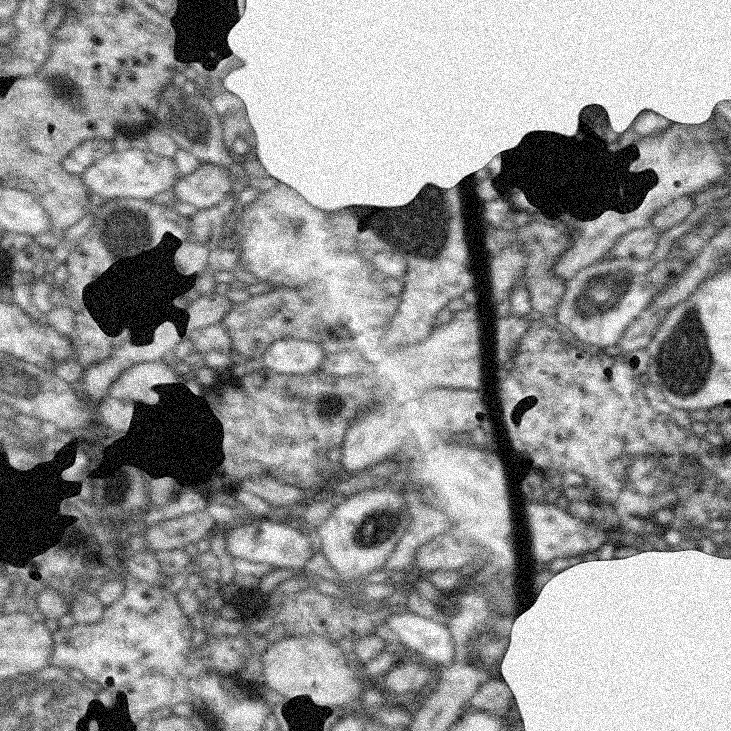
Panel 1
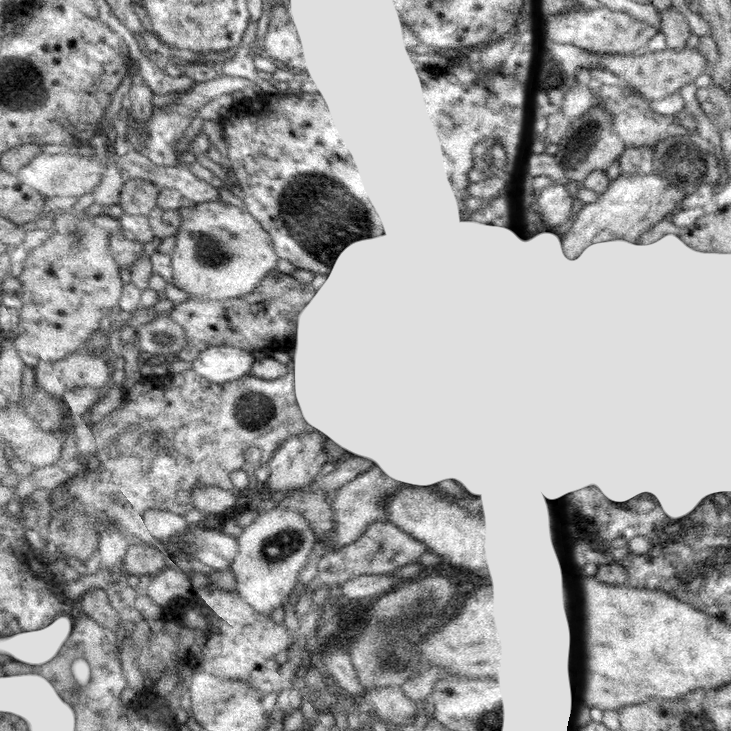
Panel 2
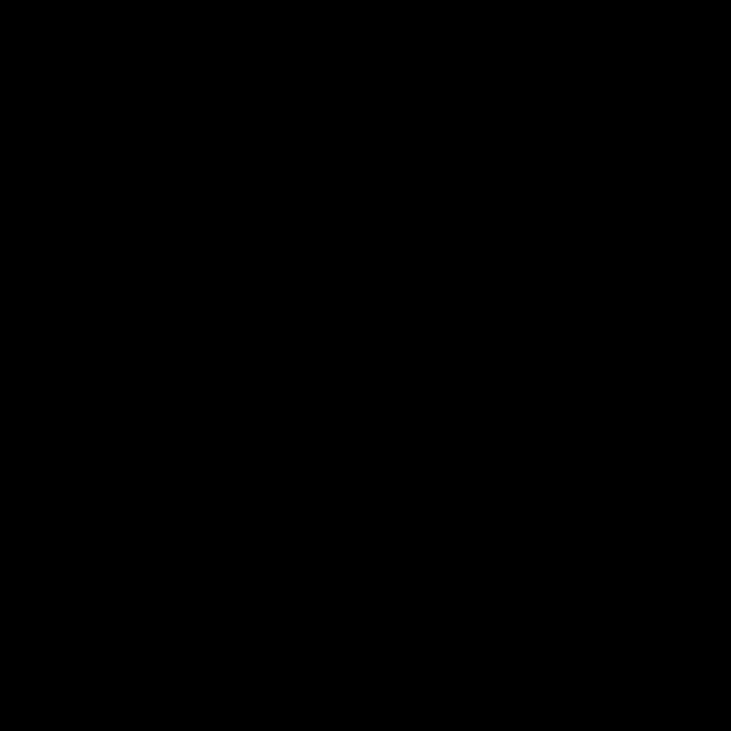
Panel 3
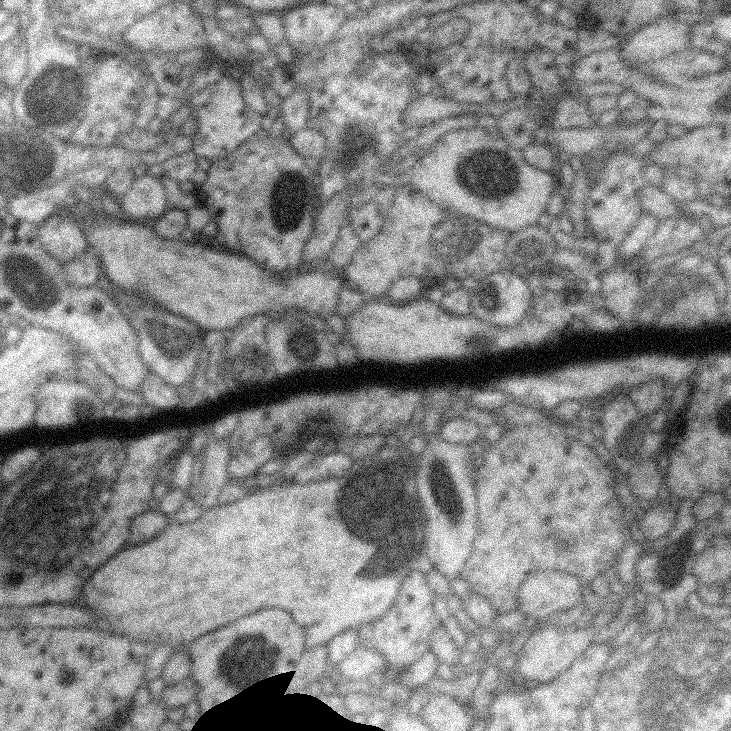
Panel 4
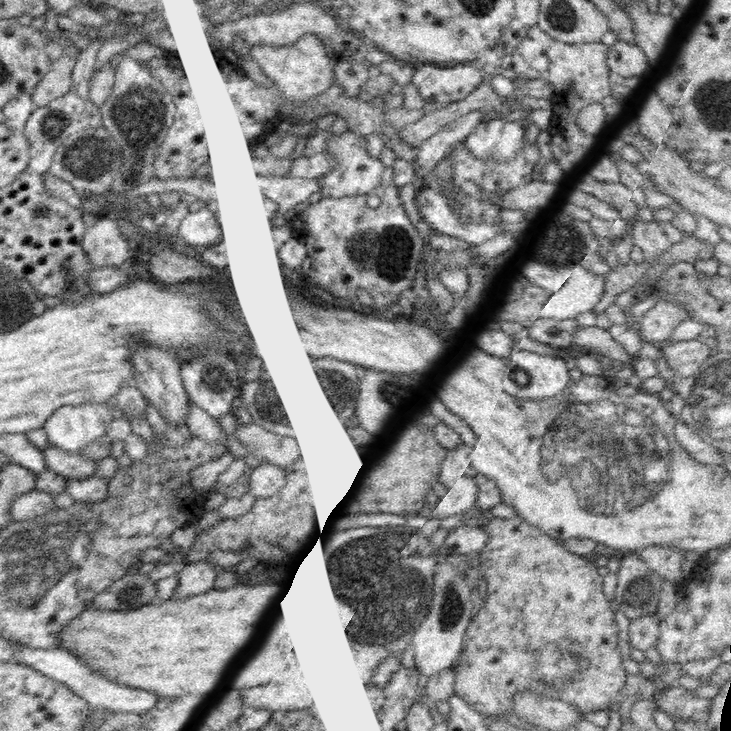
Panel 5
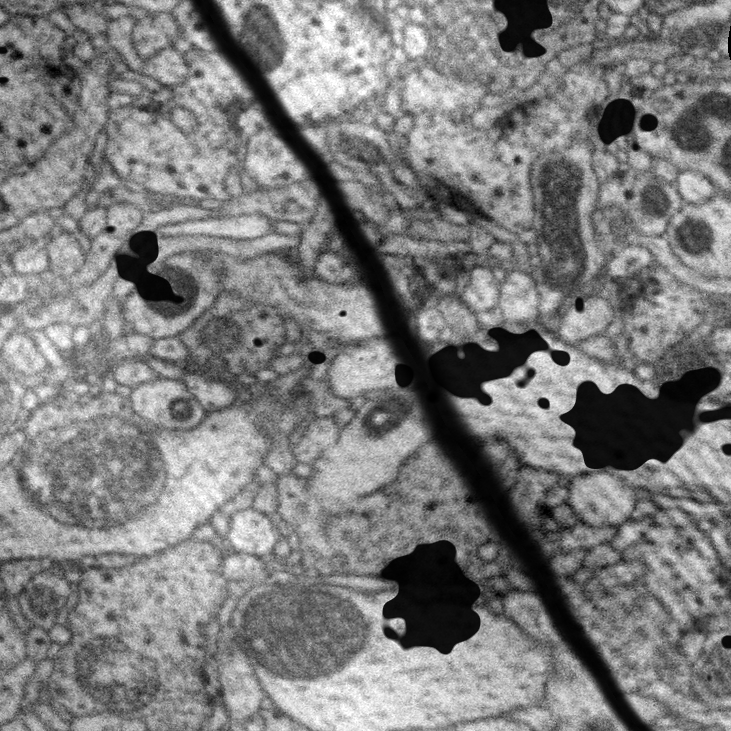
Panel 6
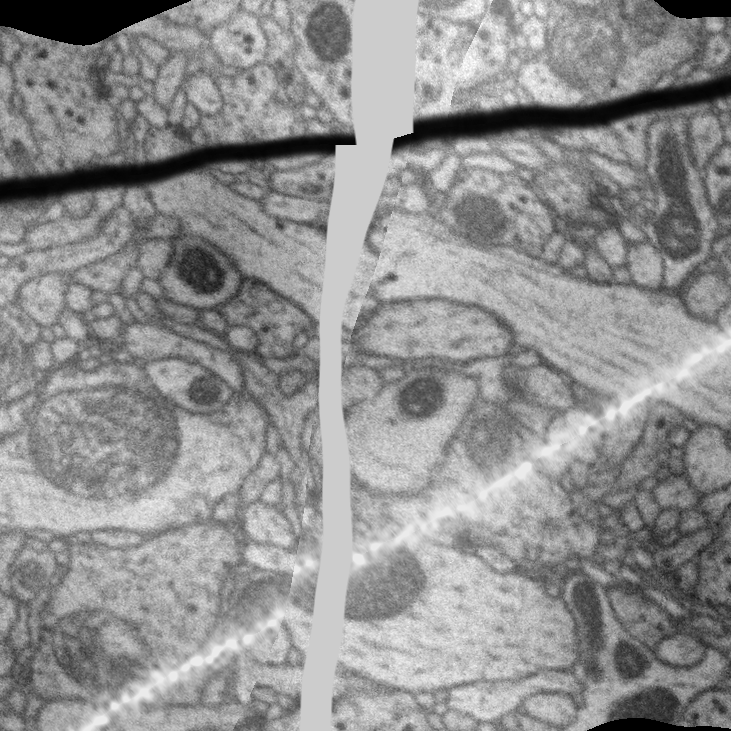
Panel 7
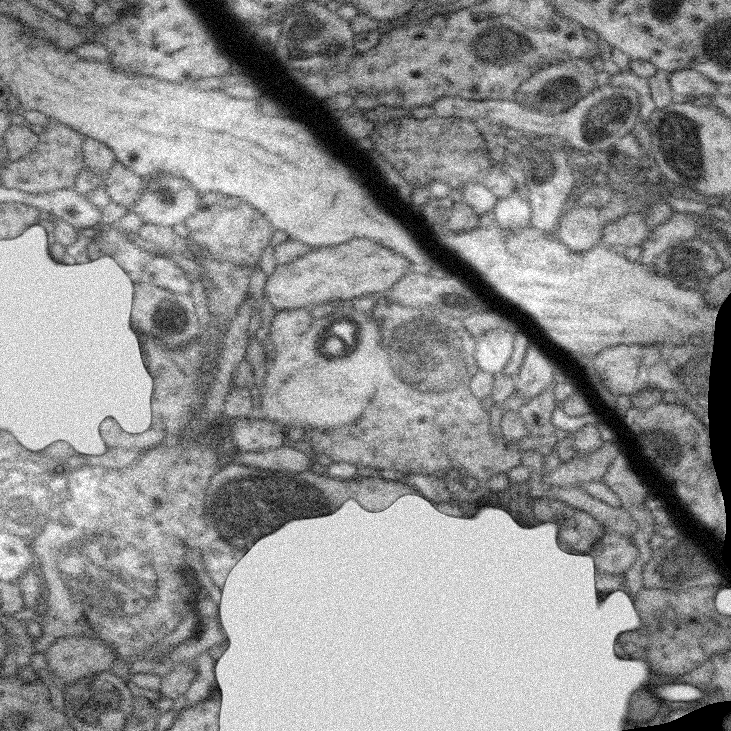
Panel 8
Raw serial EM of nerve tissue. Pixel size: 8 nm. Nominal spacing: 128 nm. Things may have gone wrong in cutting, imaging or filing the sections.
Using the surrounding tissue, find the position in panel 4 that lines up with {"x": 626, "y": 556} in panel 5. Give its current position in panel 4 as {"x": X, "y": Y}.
{"x": 614, "y": 412}

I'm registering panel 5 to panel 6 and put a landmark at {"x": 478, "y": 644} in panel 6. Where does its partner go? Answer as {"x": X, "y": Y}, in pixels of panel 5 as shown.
{"x": 228, "y": 629}

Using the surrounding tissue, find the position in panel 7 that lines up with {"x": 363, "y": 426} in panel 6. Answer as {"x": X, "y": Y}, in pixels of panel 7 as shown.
{"x": 415, "y": 389}

